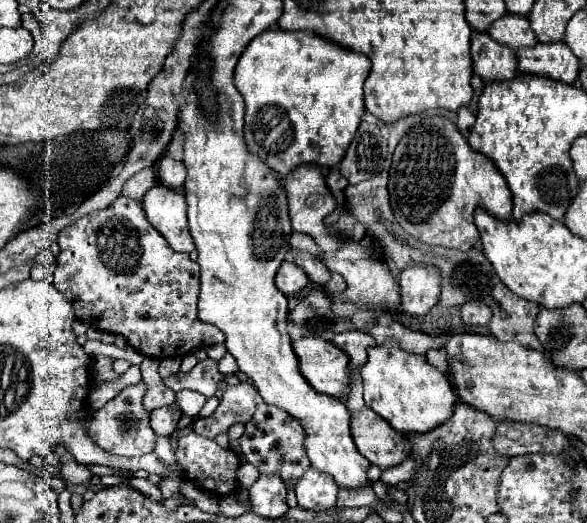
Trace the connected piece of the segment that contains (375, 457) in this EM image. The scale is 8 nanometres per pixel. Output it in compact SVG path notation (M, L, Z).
M370 407L352 413L350 431L358 451L380 469L402 463L410 453L406 437L394 431L390 423L380 419Z

